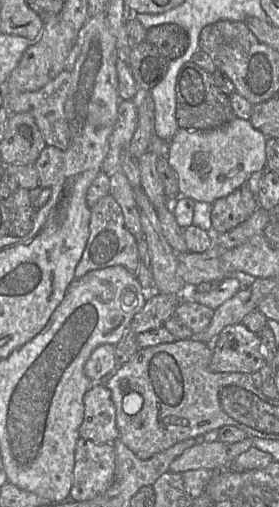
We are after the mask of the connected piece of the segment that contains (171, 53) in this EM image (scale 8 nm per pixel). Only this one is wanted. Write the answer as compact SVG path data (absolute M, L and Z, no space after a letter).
M174 23L153 26L147 30L146 41L155 46L168 60L185 54L189 46L189 36L185 29Z

